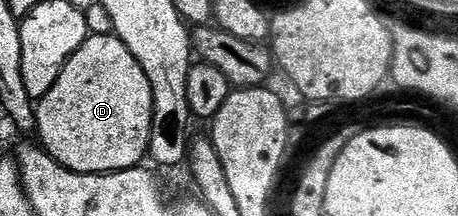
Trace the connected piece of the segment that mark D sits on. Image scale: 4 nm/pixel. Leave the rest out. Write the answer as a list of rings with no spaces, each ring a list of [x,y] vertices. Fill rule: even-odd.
[[[114,33],[90,35],[52,82],[55,83],[48,88],[47,95],[40,102],[38,99],[37,110],[41,117],[37,126],[40,131],[43,129],[43,149],[62,166],[82,174],[113,174],[116,170],[138,167],[142,163],[139,161],[148,157],[153,124],[153,88],[139,61]]]

